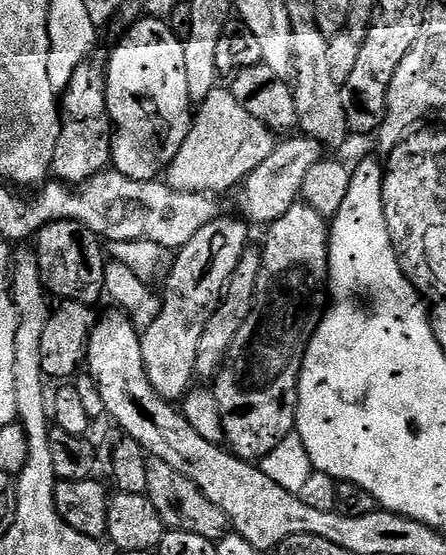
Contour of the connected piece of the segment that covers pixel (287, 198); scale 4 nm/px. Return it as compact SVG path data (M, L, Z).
M294 137L283 138L286 140L283 143L281 140L275 146L272 157L268 157L268 161L264 161L264 165L260 165L252 174L246 176L241 184L243 211L241 214L251 224L269 225L275 223L280 217L284 217L284 213L288 213L288 209L292 209L292 205L299 202L304 177L308 177L308 171L312 169L312 165L316 165L324 158L324 148L315 139L290 138Z

